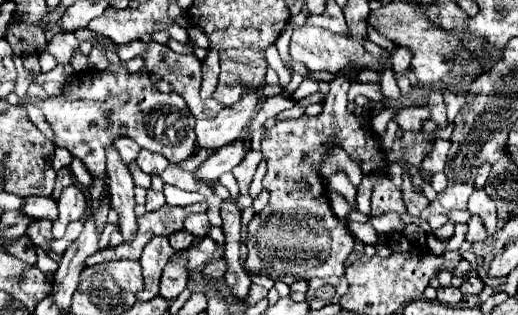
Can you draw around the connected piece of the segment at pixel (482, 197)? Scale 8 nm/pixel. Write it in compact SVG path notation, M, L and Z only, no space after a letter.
M476 189L468 201L468 211L472 215L480 215L486 223L486 229L488 229L488 235L494 235L496 231L496 205L492 201L492 197L484 191L484 189Z

